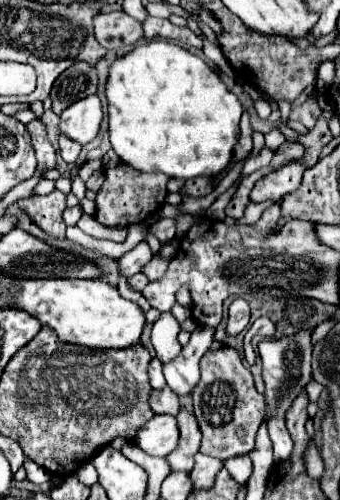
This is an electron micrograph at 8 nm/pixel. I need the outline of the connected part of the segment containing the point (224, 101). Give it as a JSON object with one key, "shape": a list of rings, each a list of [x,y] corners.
{"shape":[[[161,39],[137,45],[109,67],[105,95],[113,151],[137,171],[193,179],[199,175],[215,175],[229,165],[233,147],[239,141],[243,107],[239,99],[225,87],[219,75],[187,49]]]}

